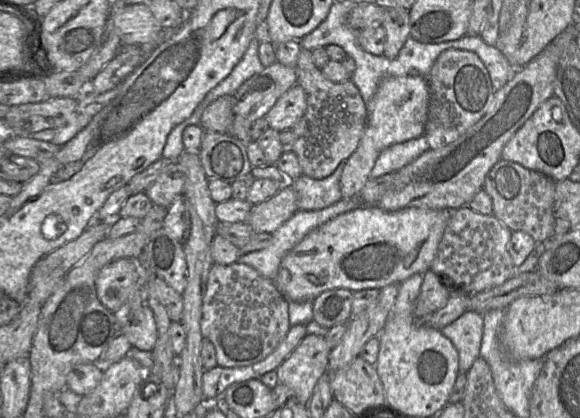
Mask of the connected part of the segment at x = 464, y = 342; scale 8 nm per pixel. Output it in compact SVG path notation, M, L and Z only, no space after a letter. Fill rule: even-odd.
M467 310L440 331L458 351L459 371L467 373L473 362L480 356L483 315L473 310Z

